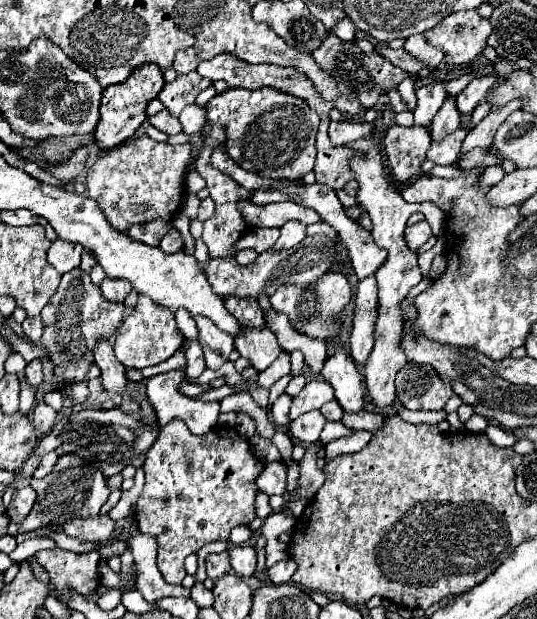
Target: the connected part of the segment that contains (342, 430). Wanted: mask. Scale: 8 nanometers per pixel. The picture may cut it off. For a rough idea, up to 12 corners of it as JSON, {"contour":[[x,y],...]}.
{"contour":[[327,423],[321,431],[321,443],[353,435],[343,423]]}

